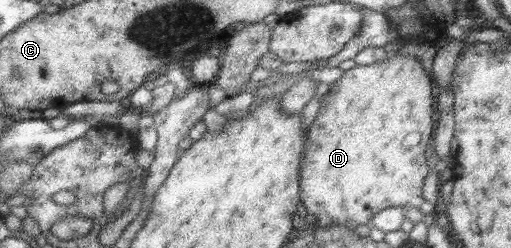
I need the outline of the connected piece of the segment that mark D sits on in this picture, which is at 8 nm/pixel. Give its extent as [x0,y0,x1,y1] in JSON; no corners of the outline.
[299,54,436,230]

